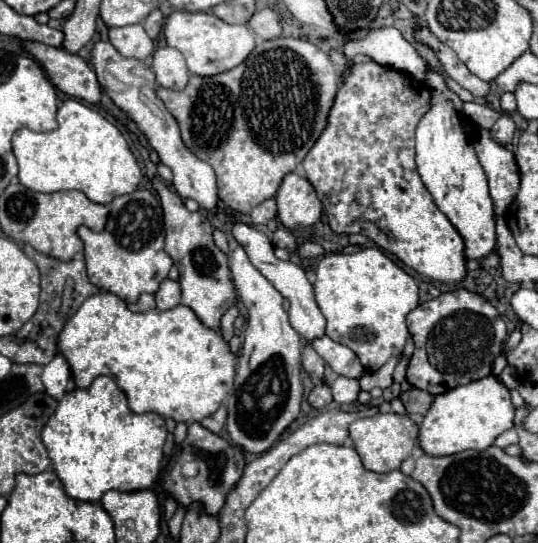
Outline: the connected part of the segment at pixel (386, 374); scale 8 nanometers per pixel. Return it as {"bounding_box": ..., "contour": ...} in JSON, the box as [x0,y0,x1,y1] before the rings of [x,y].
{"bounding_box":[359,355,403,391],"contour":[[[395,355],[395,357],[391,357],[381,369],[371,371],[371,373],[365,373],[365,375],[359,379],[359,387],[361,387],[361,391],[371,391],[373,387],[387,389],[387,387],[393,383],[391,375],[393,375],[395,365],[401,361],[401,357],[403,357],[403,355],[399,355],[399,357]]]}

